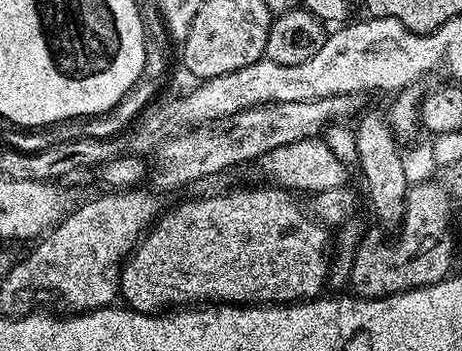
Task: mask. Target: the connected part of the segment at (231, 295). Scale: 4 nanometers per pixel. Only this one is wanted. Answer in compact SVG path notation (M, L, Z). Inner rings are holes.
M267 187L236 188L221 196L200 196L197 200L184 200L181 204L174 205L169 212L167 209L144 233L128 259L120 265L120 296L123 303L136 312L156 314L177 306L290 305L317 299L329 281L329 229L314 220L289 189Z

